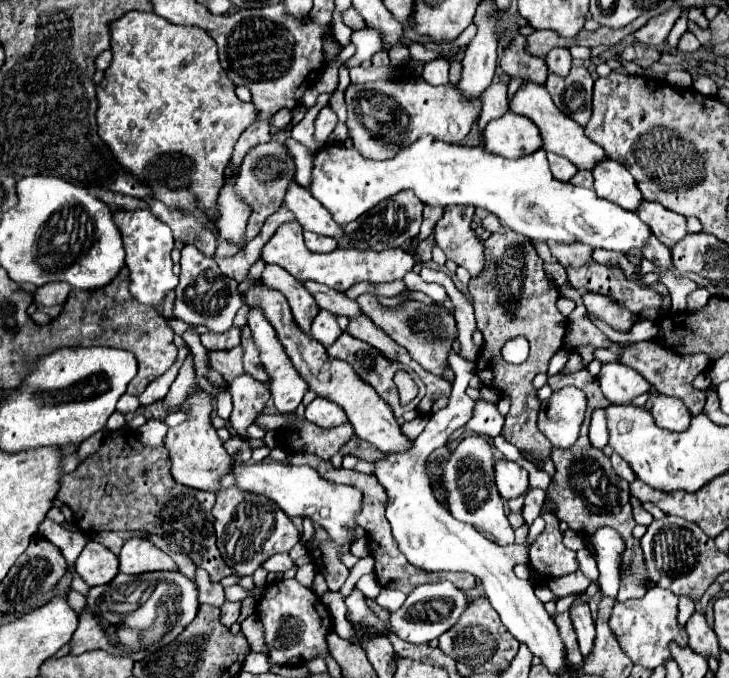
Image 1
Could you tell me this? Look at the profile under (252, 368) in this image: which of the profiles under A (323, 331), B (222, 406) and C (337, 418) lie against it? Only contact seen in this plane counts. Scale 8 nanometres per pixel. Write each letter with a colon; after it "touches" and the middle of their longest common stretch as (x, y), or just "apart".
A: apart
B: apart
C: apart

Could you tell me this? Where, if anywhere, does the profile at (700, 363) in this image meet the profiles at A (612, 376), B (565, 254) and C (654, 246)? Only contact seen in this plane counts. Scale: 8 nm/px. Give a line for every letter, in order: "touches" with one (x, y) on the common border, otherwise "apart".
A: touches (638, 372)
B: apart
C: apart

